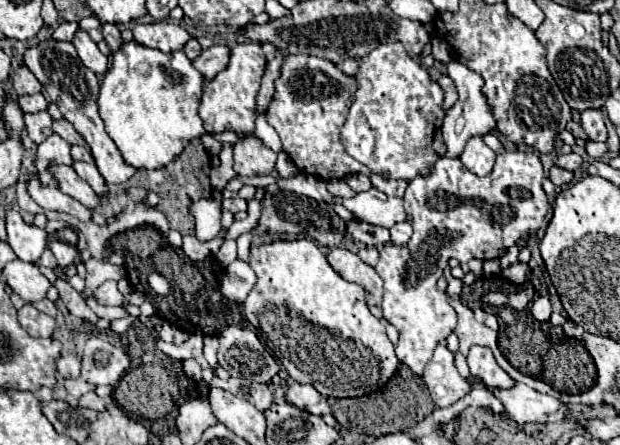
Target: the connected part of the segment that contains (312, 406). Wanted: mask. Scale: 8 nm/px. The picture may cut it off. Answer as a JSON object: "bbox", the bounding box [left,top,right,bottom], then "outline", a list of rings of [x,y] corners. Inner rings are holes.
{"bbox":[285,383,331,415],"outline":[[[293,383],[287,393],[285,393],[287,401],[303,411],[309,411],[313,415],[327,415],[331,413],[331,407],[327,403],[327,397],[323,397],[313,385],[301,385],[301,383]]]}

